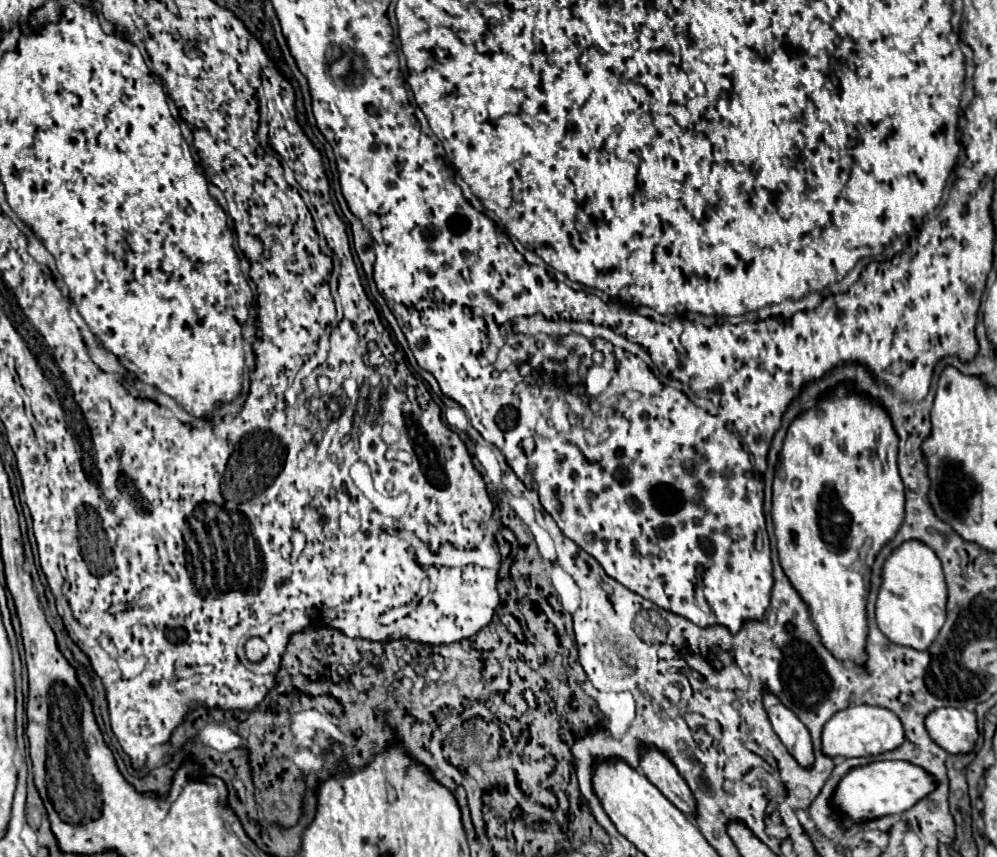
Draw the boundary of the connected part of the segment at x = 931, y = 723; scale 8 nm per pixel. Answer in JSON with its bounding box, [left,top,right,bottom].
[926,708,978,754]

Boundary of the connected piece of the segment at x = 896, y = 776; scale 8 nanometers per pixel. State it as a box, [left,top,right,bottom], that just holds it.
[832,762,936,820]

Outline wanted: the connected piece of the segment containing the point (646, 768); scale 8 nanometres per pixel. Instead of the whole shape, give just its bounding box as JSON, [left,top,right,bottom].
[640,748,696,818]

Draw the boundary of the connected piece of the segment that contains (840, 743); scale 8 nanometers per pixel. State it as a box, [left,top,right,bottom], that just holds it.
[822,706,904,758]

